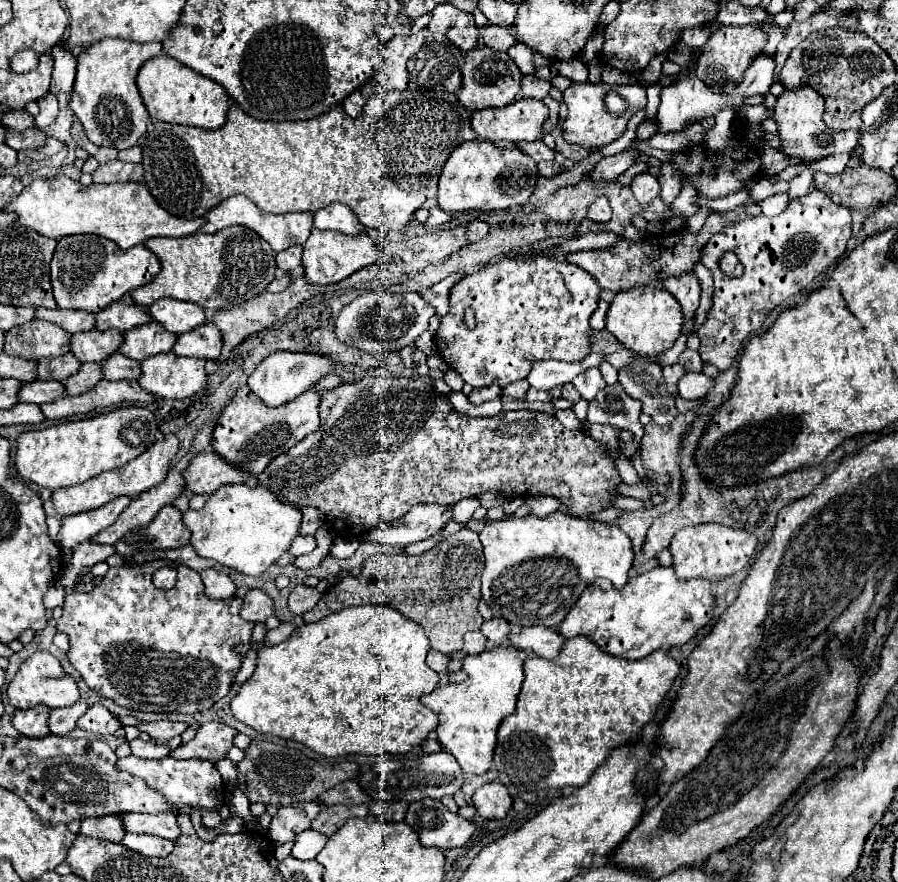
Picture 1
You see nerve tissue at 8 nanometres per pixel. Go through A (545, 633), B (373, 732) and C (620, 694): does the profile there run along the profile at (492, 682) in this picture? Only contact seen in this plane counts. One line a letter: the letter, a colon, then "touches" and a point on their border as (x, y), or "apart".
A: touches (519, 648)
B: touches (430, 709)
C: touches (511, 712)

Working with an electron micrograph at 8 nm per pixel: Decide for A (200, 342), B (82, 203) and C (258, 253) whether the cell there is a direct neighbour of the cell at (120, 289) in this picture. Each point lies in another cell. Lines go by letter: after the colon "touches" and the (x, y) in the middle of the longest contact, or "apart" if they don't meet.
A: apart
B: touches (102, 236)
C: touches (157, 274)

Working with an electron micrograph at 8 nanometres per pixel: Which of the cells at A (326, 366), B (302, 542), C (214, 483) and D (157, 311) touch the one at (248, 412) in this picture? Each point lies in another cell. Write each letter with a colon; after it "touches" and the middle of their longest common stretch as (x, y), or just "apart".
A: touches (279, 404)
B: apart
C: touches (232, 463)
D: apart

